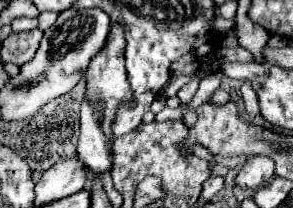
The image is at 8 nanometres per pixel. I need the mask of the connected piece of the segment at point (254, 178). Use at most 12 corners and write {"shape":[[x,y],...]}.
{"shape":[[254,155],[236,177],[238,187],[254,189],[274,177],[272,159]]}

